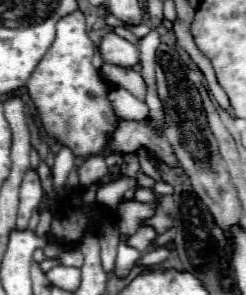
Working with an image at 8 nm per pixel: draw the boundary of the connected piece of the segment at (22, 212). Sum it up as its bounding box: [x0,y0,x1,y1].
[16,169,44,229]

